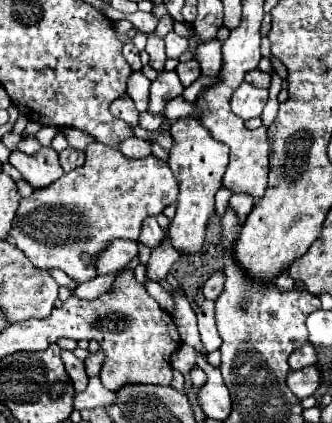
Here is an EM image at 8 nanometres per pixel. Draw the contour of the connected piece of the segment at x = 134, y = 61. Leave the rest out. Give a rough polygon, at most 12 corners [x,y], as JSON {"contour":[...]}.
{"contour":[[137,28],[127,33],[122,54],[132,70],[139,71],[143,65],[140,52],[133,45]]}

